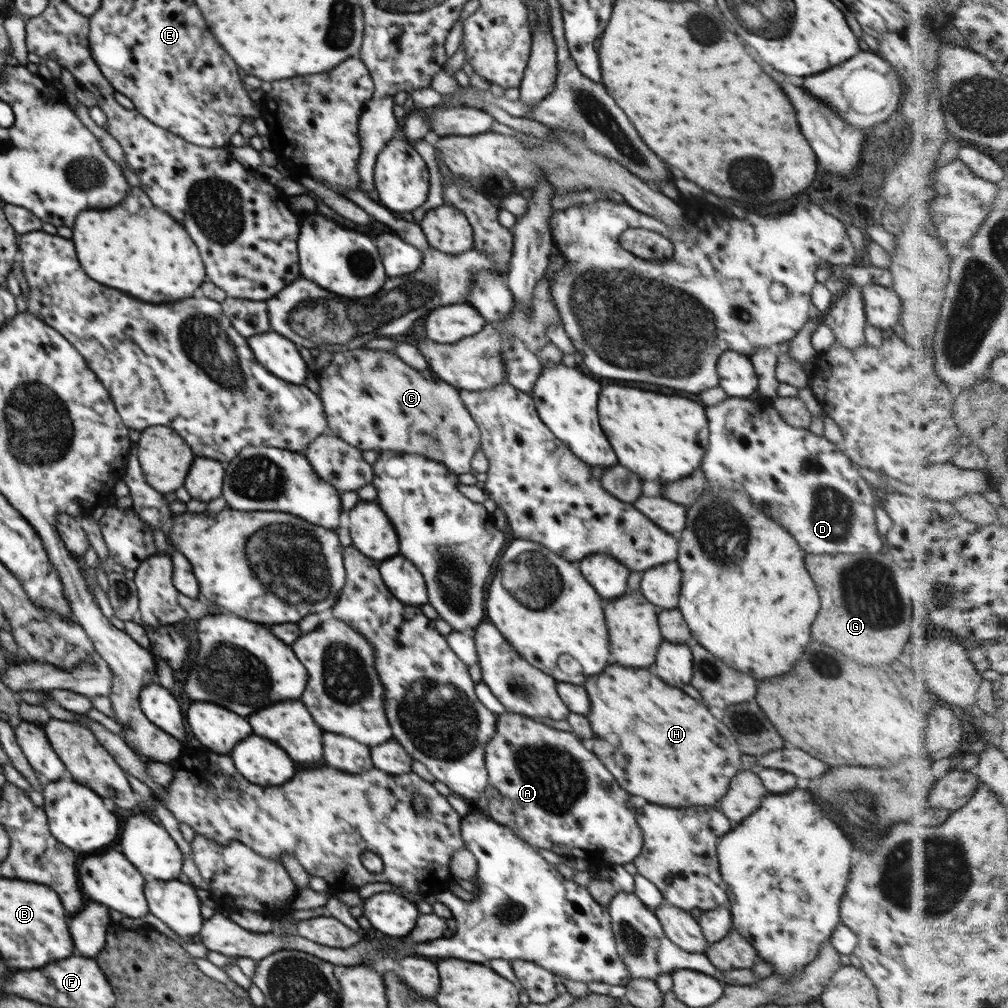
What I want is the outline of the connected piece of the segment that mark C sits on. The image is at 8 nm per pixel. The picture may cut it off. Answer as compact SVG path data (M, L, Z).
M364 346L334 353L330 365L320 372L313 372L313 375L321 387L319 397L330 428L329 434L361 451L423 454L430 460L442 462L456 476L472 470L472 457L481 448L480 429L462 403L460 390L437 379L429 368L420 372L408 366L393 351L370 350Z

